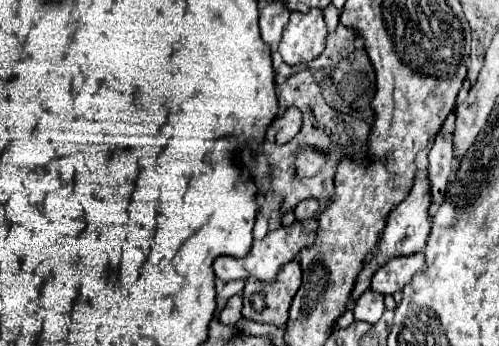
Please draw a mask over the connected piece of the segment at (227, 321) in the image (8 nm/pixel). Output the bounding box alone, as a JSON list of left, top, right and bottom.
[218,295,242,325]

